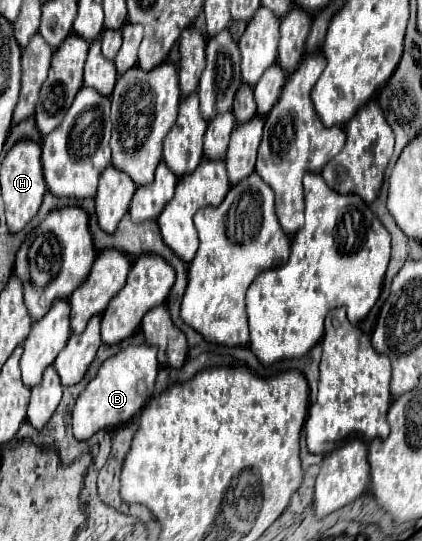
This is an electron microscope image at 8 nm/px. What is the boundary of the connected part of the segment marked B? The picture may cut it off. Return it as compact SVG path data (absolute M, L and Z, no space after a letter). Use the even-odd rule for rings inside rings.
M140 344L128 346L118 354L104 360L98 368L94 380L78 396L74 410L72 410L72 430L76 440L88 440L98 430L112 430L118 424L132 420L146 404L146 398L154 390L154 380L158 374L158 360L156 360L156 346Z

